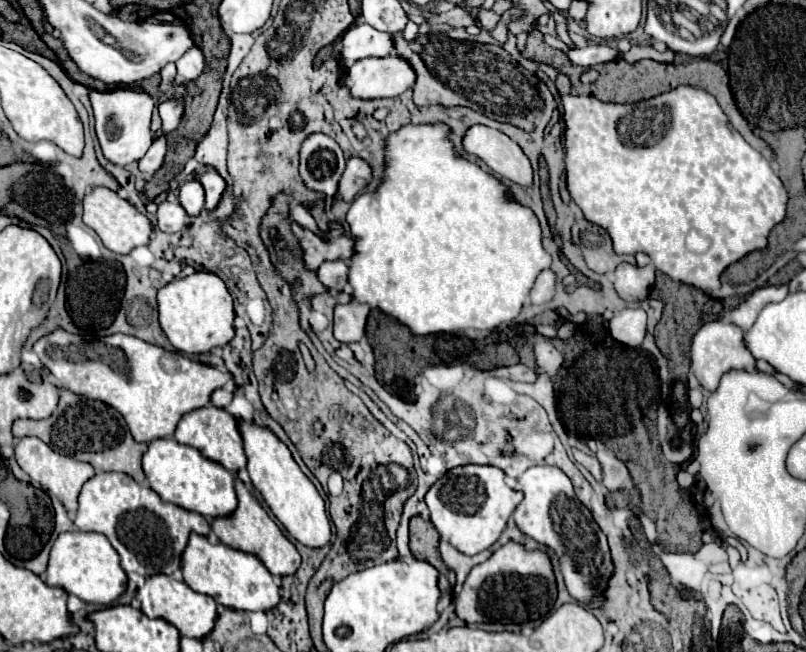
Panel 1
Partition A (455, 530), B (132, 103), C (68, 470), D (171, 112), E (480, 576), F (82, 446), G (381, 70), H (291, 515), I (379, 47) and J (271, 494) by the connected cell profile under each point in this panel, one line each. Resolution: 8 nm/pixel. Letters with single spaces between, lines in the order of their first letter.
A
B
C
D
E
F
G
H J
I

